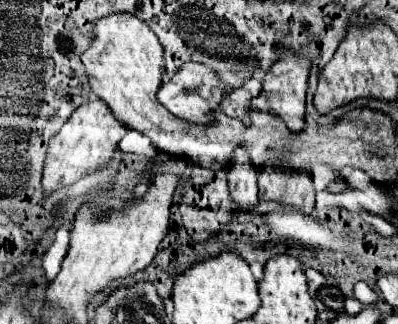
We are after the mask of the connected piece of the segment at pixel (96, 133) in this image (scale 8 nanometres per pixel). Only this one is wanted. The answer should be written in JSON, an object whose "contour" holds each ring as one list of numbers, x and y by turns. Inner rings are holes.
{"contour":[[90,99,84,105,80,105,80,109,76,109,72,117,62,125,58,135,50,139,50,147,44,163,44,179,42,179,44,195,50,195,60,187,78,181,84,173,98,169,100,165,106,165,108,159,114,155,118,141,126,133,128,127,116,121,116,117,112,117,112,111,108,109,108,105,104,105,104,101]]}

